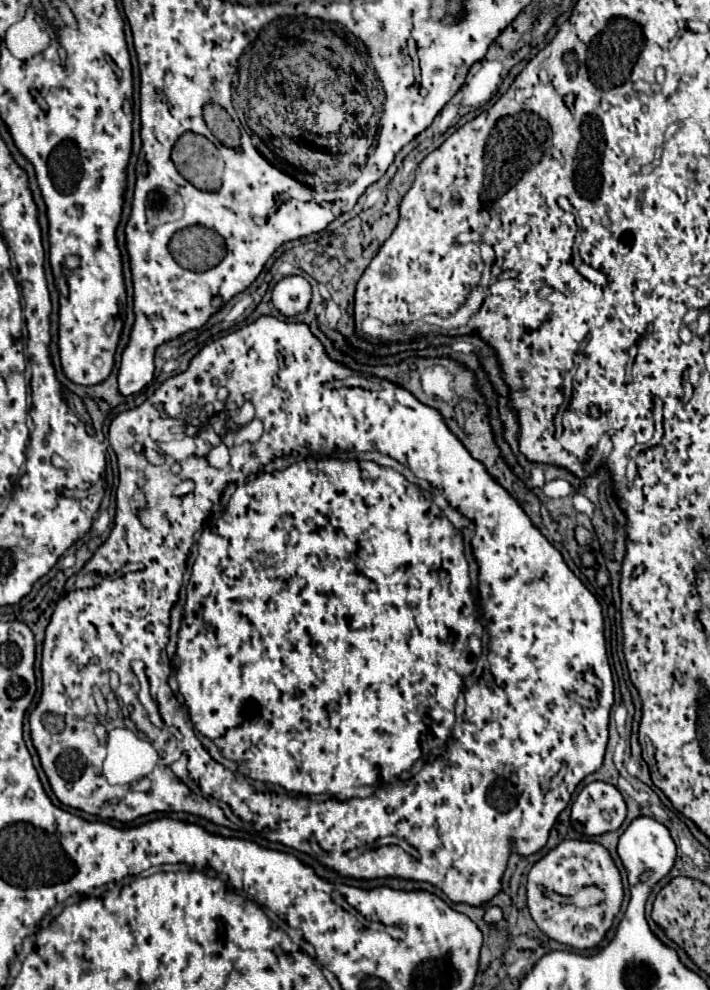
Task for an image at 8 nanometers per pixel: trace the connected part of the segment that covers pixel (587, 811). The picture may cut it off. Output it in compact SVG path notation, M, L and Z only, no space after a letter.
M604 781L588 783L572 805L572 827L584 835L602 835L616 831L626 817L622 793Z

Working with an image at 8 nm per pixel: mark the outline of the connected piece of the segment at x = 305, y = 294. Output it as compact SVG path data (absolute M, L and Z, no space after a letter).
M290 275L272 289L272 303L280 313L306 311L310 301L310 285L302 275Z

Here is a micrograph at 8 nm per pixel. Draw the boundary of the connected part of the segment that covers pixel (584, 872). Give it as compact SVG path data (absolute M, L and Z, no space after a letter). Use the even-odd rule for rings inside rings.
M566 839L554 849L550 849L528 873L526 881L528 889L528 909L536 925L554 941L562 945L570 945L574 949L590 949L596 947L606 931L612 927L614 915L620 911L620 903L624 897L622 879L618 867L614 865L610 851L594 841L580 841L580 839ZM584 885L598 885L604 891L604 901L594 907L580 909L564 897L578 893Z

